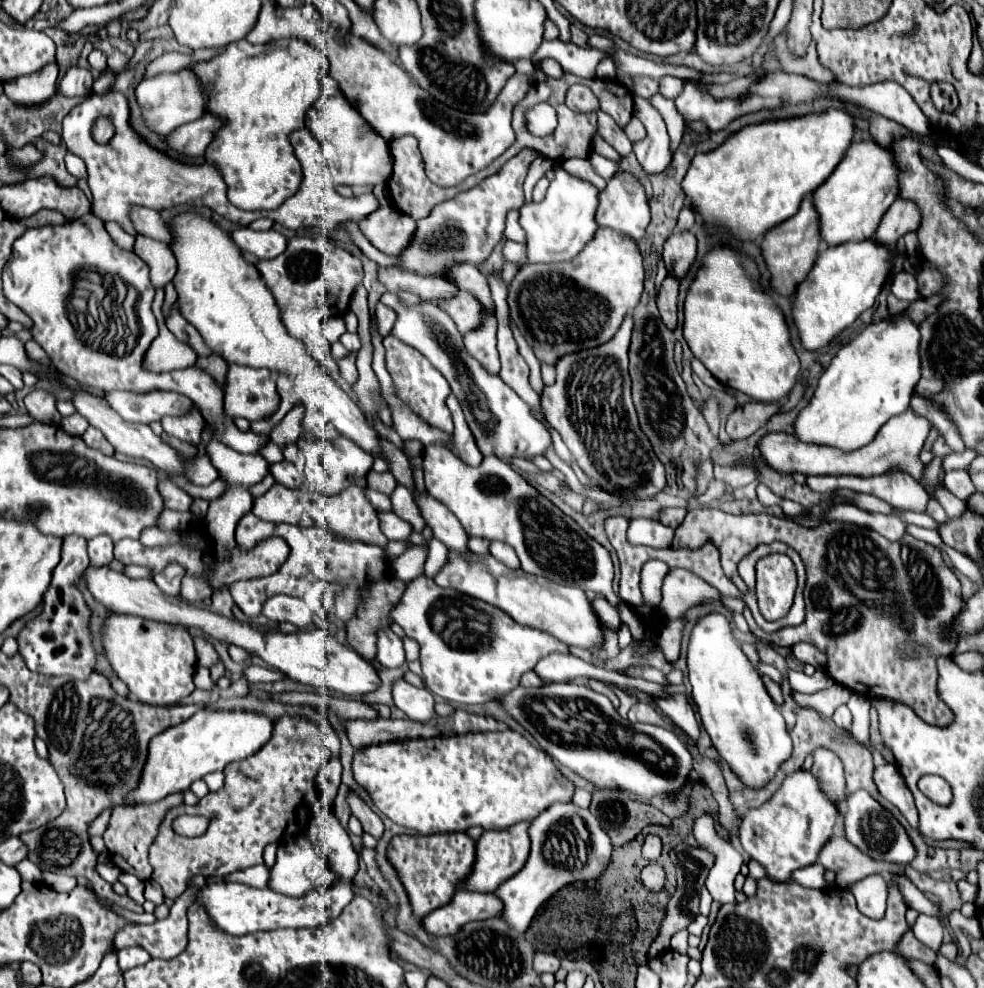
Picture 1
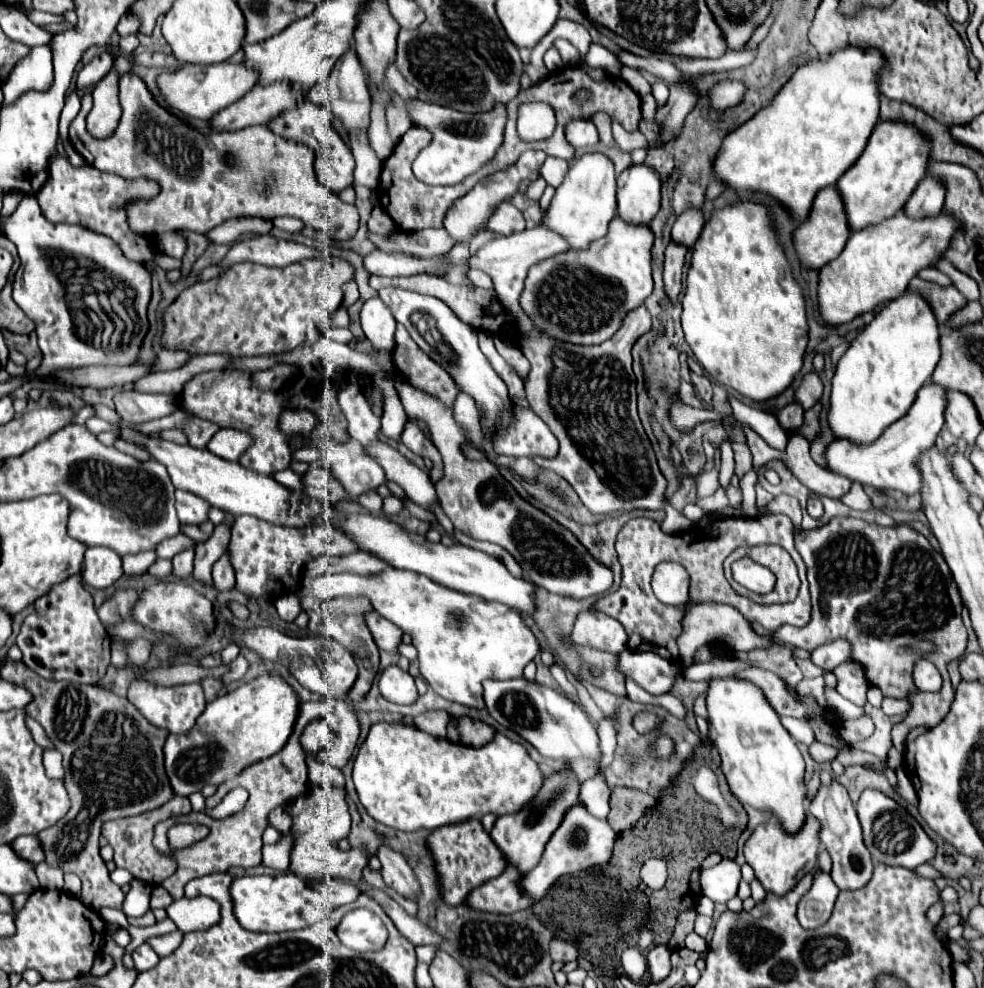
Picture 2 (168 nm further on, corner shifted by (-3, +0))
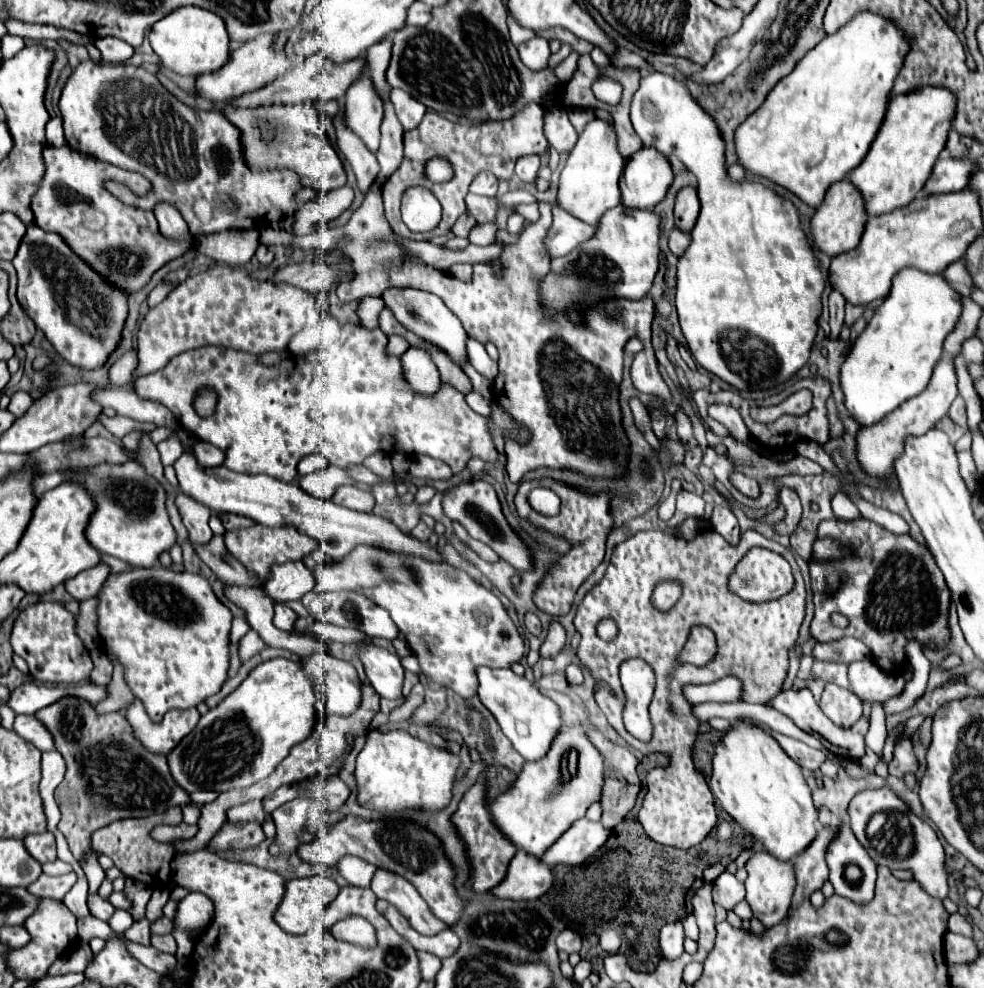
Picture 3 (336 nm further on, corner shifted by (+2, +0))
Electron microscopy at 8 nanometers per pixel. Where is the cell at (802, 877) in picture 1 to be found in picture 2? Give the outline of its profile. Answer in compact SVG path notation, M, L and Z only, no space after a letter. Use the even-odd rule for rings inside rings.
M818 869L818 873L814 873L812 889L804 895L802 905L798 905L800 925L806 929L814 929L826 923L838 893L840 889L834 885L834 881L830 881L830 875Z

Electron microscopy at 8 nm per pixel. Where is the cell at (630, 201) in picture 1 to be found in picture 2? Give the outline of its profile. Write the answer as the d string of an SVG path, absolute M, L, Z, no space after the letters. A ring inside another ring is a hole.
M630 165L618 177L616 215L626 223L648 225L660 209L660 177L648 165Z

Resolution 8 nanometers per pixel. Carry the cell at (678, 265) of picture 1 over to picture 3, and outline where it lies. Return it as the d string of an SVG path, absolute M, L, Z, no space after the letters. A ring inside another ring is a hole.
M685 187L675 197L675 227L691 231L699 217L699 197L695 187Z

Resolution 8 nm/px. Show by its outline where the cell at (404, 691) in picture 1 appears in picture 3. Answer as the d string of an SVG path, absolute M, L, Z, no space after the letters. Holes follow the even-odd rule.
M375 643L357 645L357 657L363 663L365 675L375 691L385 699L399 699L403 697L403 667L395 653L383 649Z

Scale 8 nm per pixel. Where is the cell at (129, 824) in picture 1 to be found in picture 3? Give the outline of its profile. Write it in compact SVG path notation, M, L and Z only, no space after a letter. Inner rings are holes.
M171 807L161 815L149 815L143 819L119 819L113 821L111 825L105 825L101 829L97 829L91 837L93 841L93 849L95 853L107 855L117 869L121 869L127 877L153 885L153 889L157 887L165 887L169 885L169 877L171 877L171 859L175 855L175 849L169 843L159 843L153 841L149 837L149 831L153 831L153 827L157 825L177 825L181 823L181 807Z

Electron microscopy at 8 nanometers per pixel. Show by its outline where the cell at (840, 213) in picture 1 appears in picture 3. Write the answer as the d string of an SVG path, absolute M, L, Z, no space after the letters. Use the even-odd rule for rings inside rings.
M923 87L891 99L885 121L867 157L849 173L849 181L863 193L869 215L901 209L923 189L939 153L945 149L957 109L955 97L945 87Z

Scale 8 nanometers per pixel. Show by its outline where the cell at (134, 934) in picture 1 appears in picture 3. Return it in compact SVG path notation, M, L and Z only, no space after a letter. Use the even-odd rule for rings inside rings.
M153 935L151 945L155 949L159 949L163 953L171 953L171 955L175 955L175 951L177 951L177 943L175 943L173 935Z

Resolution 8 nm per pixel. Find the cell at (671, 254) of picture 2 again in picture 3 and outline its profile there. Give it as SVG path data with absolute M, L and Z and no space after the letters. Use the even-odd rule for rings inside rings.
M675 227L671 231L671 235L669 235L669 249L671 249L671 253L673 255L683 255L685 249L689 247L689 241L691 241L689 233L685 233L685 231L681 231L681 229Z

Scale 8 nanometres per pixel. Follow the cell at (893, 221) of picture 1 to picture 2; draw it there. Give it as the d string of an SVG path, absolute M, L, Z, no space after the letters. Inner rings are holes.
M924 177L910 199L904 205L904 213L910 219L922 219L922 217L934 217L940 213L944 203L944 187L934 177Z

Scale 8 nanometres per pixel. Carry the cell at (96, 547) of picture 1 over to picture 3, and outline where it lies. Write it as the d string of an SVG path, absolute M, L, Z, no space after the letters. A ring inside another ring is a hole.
M99 563L97 567L91 567L91 569L79 573L77 577L65 581L65 591L77 601L91 599L91 597L95 597L99 593L99 589L103 587L109 573L111 573L109 567Z

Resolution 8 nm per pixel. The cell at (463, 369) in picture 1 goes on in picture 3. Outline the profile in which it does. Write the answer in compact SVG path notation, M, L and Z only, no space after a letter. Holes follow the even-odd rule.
M387 289L381 297L385 301L385 305L389 305L389 309L393 311L393 315L397 317L399 323L403 323L407 329L411 329L413 333L417 333L419 337L423 337L425 341L435 343L437 347L443 347L455 363L461 363L465 359L465 329L461 325L461 321L449 311L445 309L445 303L435 297L433 293L427 291L419 291L419 289Z

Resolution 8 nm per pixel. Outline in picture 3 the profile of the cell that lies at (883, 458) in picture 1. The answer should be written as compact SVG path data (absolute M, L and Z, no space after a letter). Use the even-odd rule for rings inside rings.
M945 355L935 365L935 371L933 371L933 377L929 381L929 387L921 395L911 397L909 401L905 401L899 409L889 413L889 417L885 417L885 421L879 421L877 425L871 425L871 427L863 427L859 431L859 435L857 435L857 457L859 457L861 465L863 465L863 469L869 475L885 477L893 469L893 461L901 453L901 445L903 445L905 437L921 435L921 433L929 431L931 427L935 427L935 423L941 417L947 415L949 405L953 403L955 397L957 397L955 365L953 365L953 359Z

